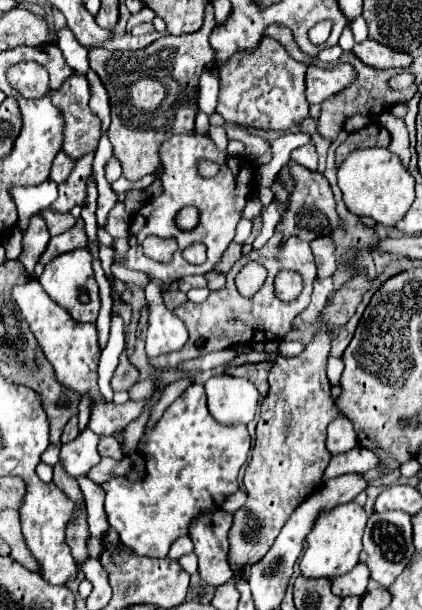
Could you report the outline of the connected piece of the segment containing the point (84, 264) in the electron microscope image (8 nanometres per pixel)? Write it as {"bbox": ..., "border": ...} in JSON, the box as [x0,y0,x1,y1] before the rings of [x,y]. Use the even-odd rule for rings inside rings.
{"bbox":[39,248,101,322],"border":[[[77,248],[73,252],[67,252],[67,254],[61,254],[57,256],[55,260],[51,260],[47,266],[45,266],[45,272],[39,276],[39,282],[41,286],[45,288],[45,292],[57,300],[59,304],[63,304],[71,316],[77,320],[77,322],[95,322],[97,320],[97,314],[99,314],[99,308],[101,308],[101,300],[99,300],[99,286],[97,286],[97,280],[95,280],[95,274],[93,274],[93,256],[89,252],[89,248]],[[81,288],[87,290],[89,294],[89,304],[81,304],[77,300],[77,296],[81,294]]]}

